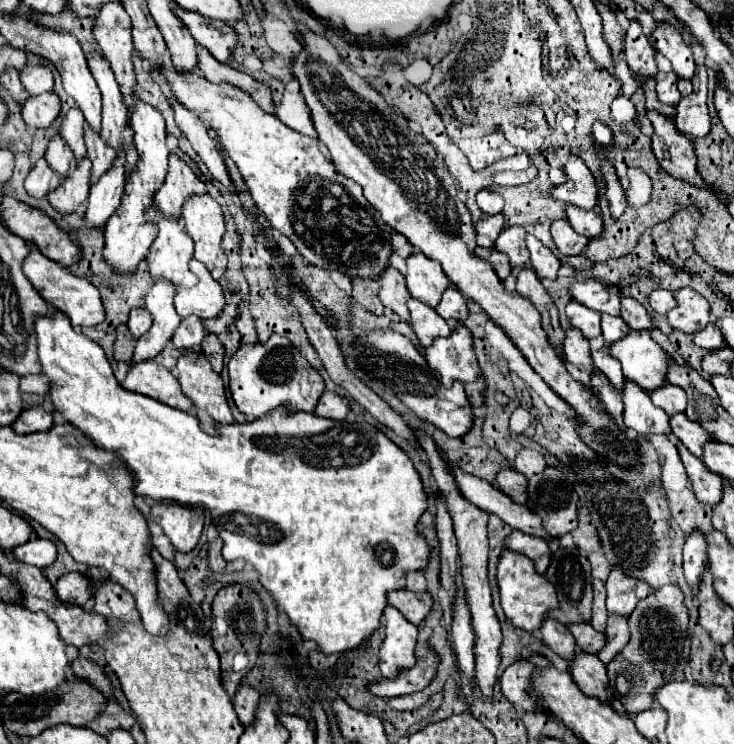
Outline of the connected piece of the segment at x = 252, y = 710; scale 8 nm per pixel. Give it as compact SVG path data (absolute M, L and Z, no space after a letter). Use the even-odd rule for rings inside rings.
M241 684L241 688L237 690L237 696L233 700L233 706L235 706L235 712L237 712L237 716L239 716L243 726L249 726L251 722L255 722L259 702L261 702L261 694L255 692L253 688Z

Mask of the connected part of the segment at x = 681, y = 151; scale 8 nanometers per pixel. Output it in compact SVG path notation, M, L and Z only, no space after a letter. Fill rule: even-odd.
M641 76L639 78L639 84L647 96L647 116L651 120L651 126L653 126L653 152L659 160L659 164L675 178L681 178L681 180L687 180L689 184L697 186L697 188L705 188L705 182L701 180L701 176L697 176L697 170L695 170L695 156L693 156L693 150L691 150L691 144L689 144L689 138L683 136L681 132L677 132L675 124L671 120L667 120L665 116L673 118L673 108L665 108L659 104L657 96L655 96L655 78L649 78L649 76ZM657 110L657 112L655 112ZM661 112L661 114L659 114Z

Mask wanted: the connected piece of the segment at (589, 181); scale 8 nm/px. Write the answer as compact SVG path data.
M575 158L563 166L563 172L567 176L567 182L555 186L551 190L551 196L555 200L575 204L579 208L591 210L597 206L597 182L585 162L581 158Z

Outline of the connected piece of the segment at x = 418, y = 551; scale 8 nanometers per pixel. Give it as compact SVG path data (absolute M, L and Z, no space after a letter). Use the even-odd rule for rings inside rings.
M53 310L47 316L35 316L35 332L37 332L37 354L39 354L39 364L41 364L41 374L49 378L49 398L53 404L53 410L63 414L63 418L73 424L85 438L89 438L97 448L103 450L113 450L119 460L125 464L125 468L131 472L135 486L133 492L137 496L147 496L153 500L171 500L179 502L183 506L199 506L207 508L211 512L211 520L215 522L215 528L219 530L219 536L223 540L223 560L233 562L233 560L245 560L251 564L257 574L261 586L271 594L275 600L277 608L281 608L289 622L297 628L299 636L303 640L313 640L317 648L323 654L339 654L347 650L359 648L381 624L381 614L383 608L387 606L387 592L389 590L399 590L405 588L405 572L409 570L421 570L427 566L427 556L429 556L429 546L425 544L423 538L415 534L415 526L421 518L421 514L427 510L427 496L423 494L423 484L413 468L413 462L409 456L393 444L381 430L367 422L335 422L335 420L323 420L319 416L299 412L297 416L285 416L285 412L273 412L273 416L263 416L261 420L253 420L247 424L215 424L217 434L205 434L199 428L199 422L195 416L189 412L175 410L171 406L165 406L153 398L147 398L143 394L129 392L121 388L121 384L115 380L111 364L103 352L103 348L93 342L91 338L79 334L73 330L69 318Z

